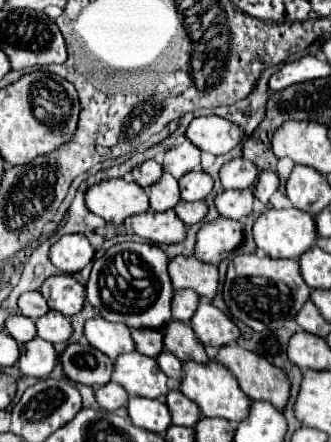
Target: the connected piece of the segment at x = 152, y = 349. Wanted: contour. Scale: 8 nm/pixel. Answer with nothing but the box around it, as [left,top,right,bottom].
[132,328,164,358]

